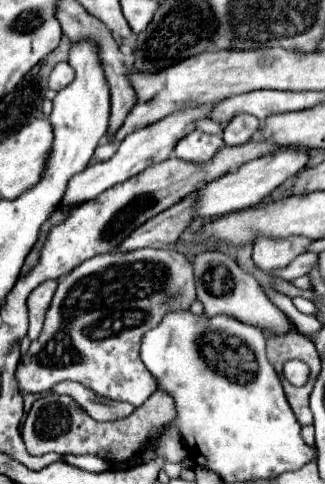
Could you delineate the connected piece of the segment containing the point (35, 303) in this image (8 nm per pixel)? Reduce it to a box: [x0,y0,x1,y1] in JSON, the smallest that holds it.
[28,280,58,340]

